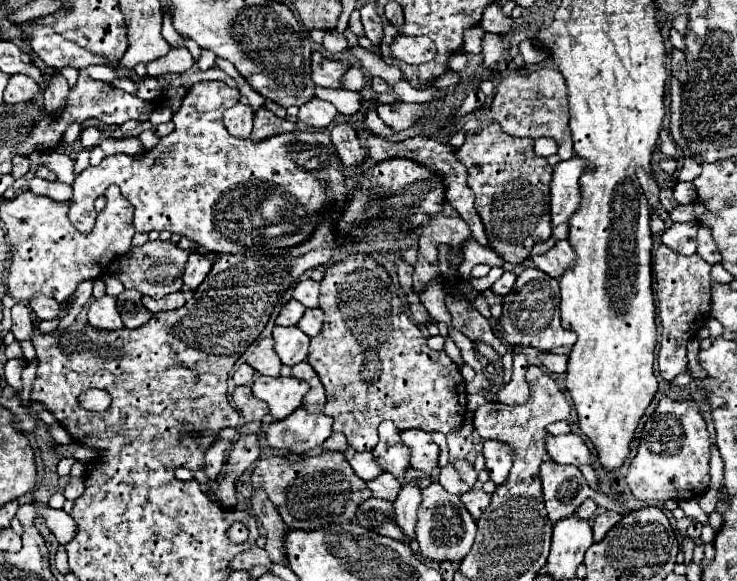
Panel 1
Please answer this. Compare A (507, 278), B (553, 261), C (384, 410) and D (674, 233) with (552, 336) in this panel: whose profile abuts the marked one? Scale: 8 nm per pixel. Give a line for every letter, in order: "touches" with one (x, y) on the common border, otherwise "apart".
A: touches (511, 287)
B: touches (546, 273)
C: apart
D: apart

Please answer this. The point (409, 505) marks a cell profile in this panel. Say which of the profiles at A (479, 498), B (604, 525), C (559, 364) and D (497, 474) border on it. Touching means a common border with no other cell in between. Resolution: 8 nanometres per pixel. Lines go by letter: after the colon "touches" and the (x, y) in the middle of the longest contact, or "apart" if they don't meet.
A: apart
B: apart
C: apart
D: apart

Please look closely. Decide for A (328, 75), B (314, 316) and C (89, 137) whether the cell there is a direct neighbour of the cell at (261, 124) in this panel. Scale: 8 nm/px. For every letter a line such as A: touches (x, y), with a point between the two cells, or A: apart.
A: apart
B: apart
C: apart

